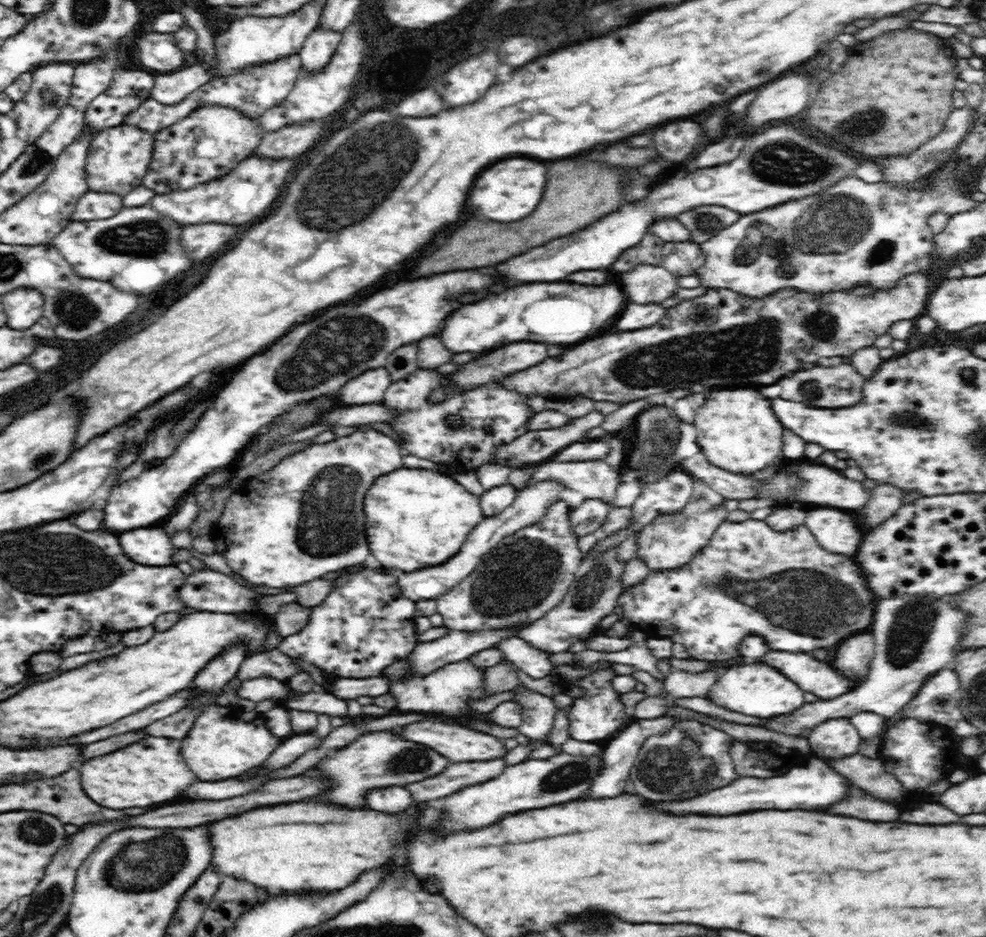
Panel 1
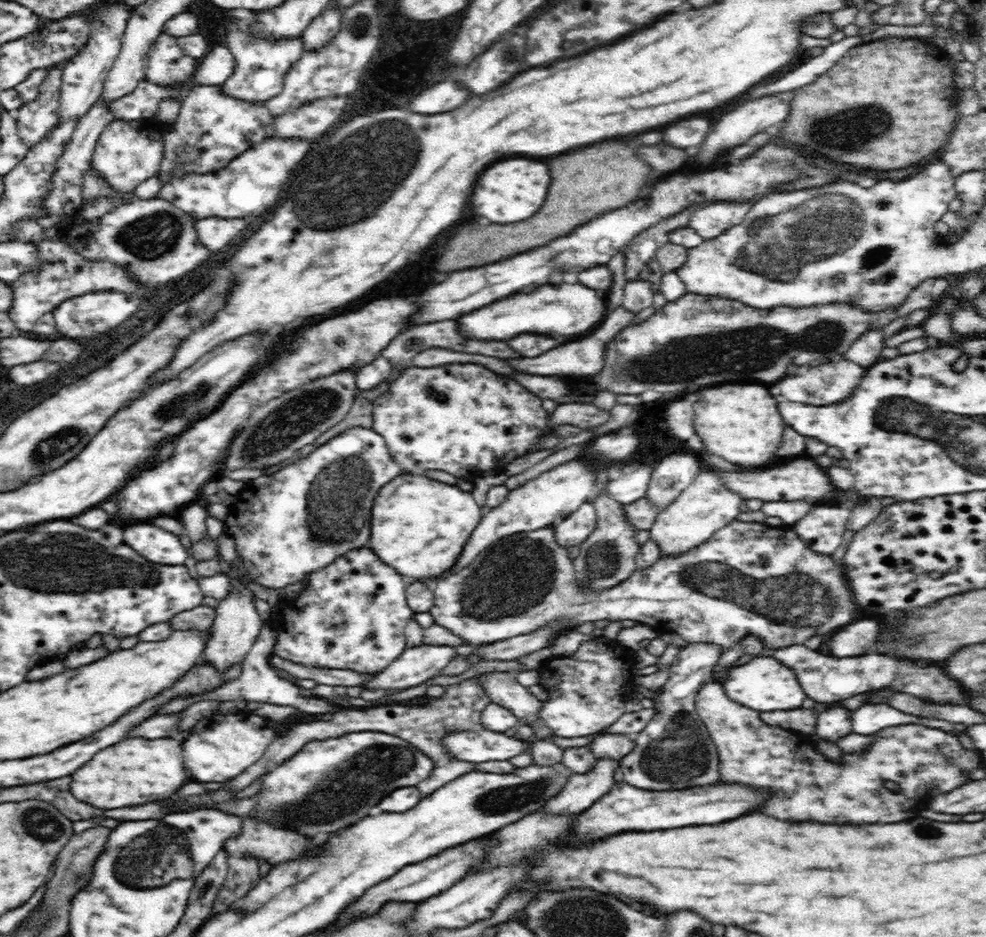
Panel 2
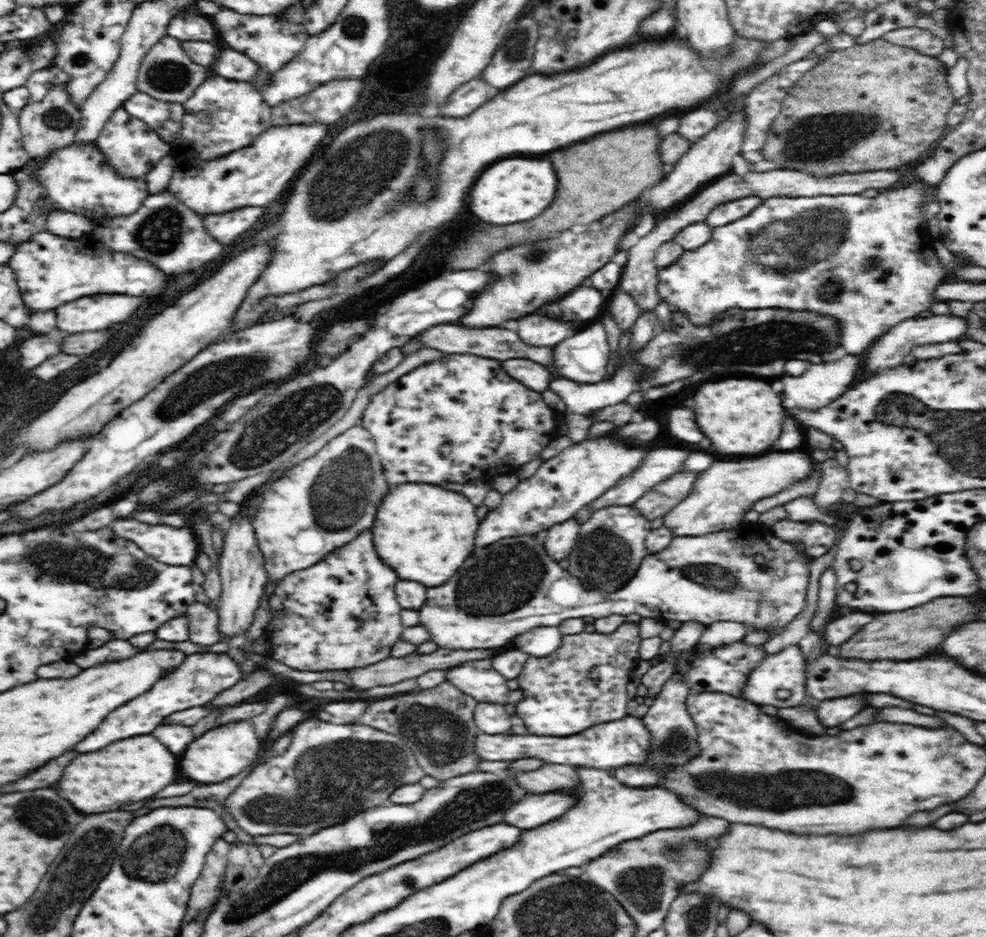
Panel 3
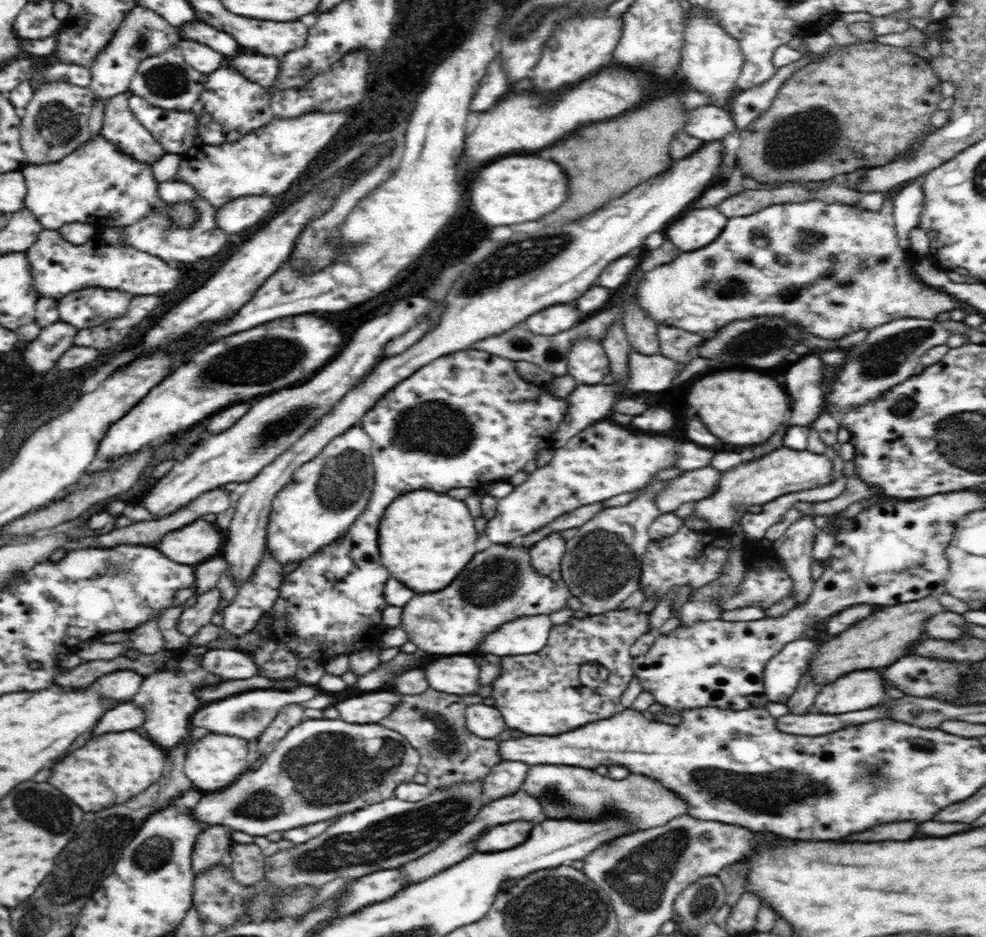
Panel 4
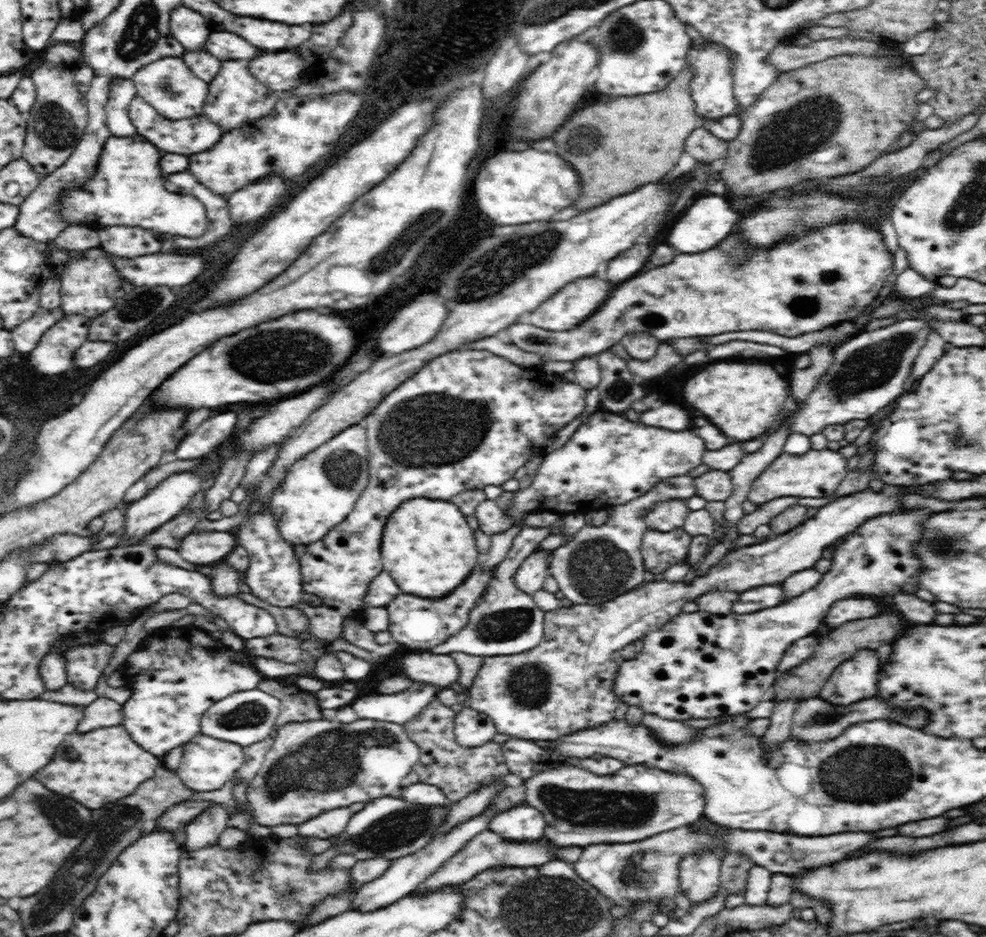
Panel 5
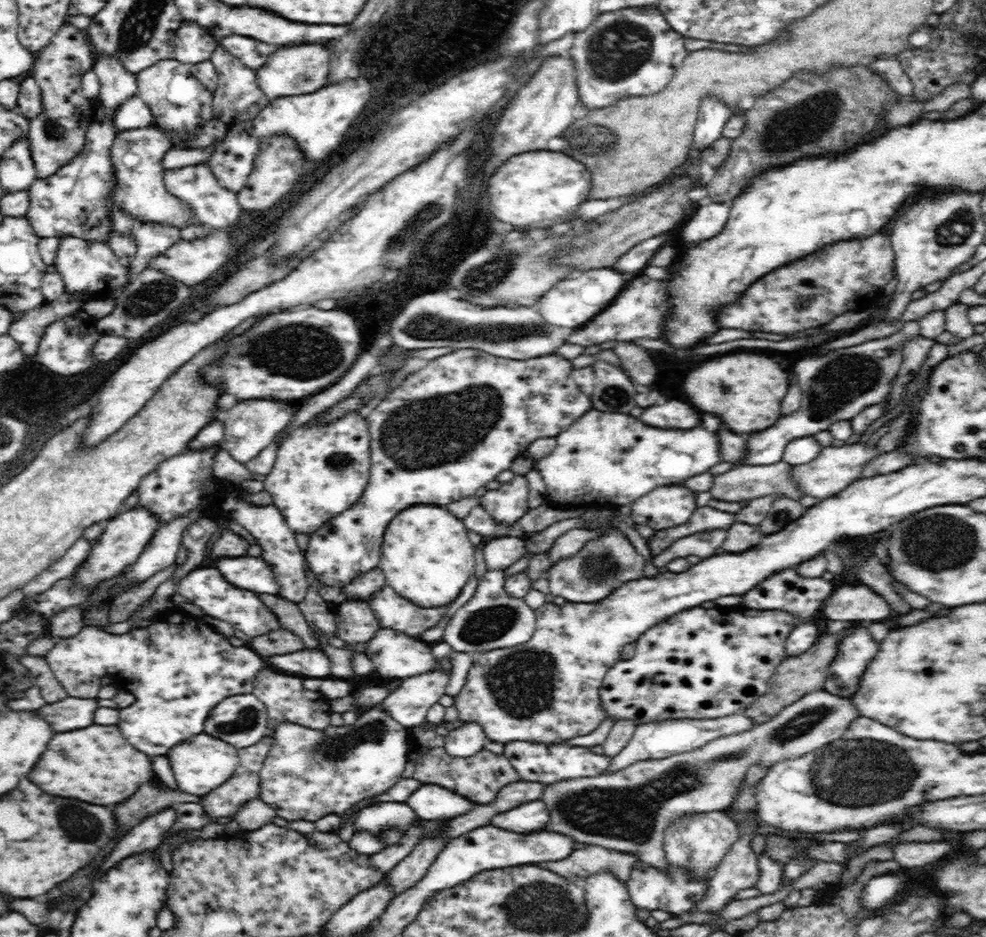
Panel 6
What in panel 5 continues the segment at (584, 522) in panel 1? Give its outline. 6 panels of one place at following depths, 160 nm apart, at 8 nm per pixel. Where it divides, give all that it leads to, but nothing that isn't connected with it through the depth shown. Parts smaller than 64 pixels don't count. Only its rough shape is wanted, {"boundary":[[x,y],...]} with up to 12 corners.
{"boundary":[[546,551],[532,553],[515,572],[514,584],[527,595],[549,575]]}

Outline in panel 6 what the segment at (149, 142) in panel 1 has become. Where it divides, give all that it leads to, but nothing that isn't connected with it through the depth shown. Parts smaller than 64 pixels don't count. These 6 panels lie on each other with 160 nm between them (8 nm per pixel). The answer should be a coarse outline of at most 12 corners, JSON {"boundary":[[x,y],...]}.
{"boundary":[[115,56],[96,59],[98,99],[110,122],[139,94],[137,78]]}

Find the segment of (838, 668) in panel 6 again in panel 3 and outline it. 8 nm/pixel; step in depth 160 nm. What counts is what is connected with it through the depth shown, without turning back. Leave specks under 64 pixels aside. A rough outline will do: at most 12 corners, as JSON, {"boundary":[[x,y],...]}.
{"boundary":[[864,694],[820,702],[818,718],[838,726],[866,710]]}

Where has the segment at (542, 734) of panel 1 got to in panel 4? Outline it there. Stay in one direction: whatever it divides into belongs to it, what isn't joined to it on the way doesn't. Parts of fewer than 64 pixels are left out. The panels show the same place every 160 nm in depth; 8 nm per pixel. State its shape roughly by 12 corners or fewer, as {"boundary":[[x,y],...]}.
{"boundary":[[468,654],[437,656],[422,669],[430,689],[484,693]]}

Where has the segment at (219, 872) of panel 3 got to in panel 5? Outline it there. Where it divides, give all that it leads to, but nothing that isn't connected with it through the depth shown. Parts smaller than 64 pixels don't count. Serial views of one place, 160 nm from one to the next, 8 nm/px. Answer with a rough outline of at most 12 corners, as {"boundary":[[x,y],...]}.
{"boundary":[[214,804],[210,812],[182,827],[184,848],[213,847],[228,826],[229,812]]}

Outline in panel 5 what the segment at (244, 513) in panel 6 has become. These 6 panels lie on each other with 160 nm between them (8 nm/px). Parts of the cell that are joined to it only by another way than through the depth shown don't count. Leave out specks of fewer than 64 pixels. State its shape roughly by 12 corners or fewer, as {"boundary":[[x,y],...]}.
{"boundary":[[273,514],[242,520],[245,583],[272,606],[306,599],[300,557]]}

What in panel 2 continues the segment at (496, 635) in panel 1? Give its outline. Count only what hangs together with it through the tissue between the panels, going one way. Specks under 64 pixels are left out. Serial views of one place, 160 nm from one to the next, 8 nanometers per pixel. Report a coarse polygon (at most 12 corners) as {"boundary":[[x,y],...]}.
{"boundary":[[450,646],[406,648],[368,688],[410,688],[440,675]]}

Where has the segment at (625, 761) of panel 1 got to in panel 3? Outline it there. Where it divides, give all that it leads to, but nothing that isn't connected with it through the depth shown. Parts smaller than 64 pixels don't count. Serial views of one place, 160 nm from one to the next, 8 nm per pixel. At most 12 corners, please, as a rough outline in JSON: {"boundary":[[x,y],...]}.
{"boundary":[[568,791],[528,794],[504,822],[536,828],[572,808]]}

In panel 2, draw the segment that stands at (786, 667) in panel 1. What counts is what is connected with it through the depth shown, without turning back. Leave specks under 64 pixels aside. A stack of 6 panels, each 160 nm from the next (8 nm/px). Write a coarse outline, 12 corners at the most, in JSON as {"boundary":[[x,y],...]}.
{"boundary":[[802,645],[772,657],[796,672],[806,696],[838,702],[870,688],[968,706],[933,663],[882,654],[850,660]]}

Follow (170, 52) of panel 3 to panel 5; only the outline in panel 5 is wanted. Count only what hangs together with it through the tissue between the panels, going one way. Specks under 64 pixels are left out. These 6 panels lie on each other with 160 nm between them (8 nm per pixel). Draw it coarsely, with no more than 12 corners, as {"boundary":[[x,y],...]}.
{"boundary":[[167,56],[131,78],[158,114],[203,114],[209,85],[181,57]]}

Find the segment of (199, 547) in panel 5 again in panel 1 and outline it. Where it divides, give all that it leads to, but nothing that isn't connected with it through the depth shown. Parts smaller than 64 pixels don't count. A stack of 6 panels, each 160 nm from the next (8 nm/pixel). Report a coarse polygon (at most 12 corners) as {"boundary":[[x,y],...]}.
{"boundary":[[162,528],[118,536],[124,554],[150,566],[174,564],[177,548]]}

